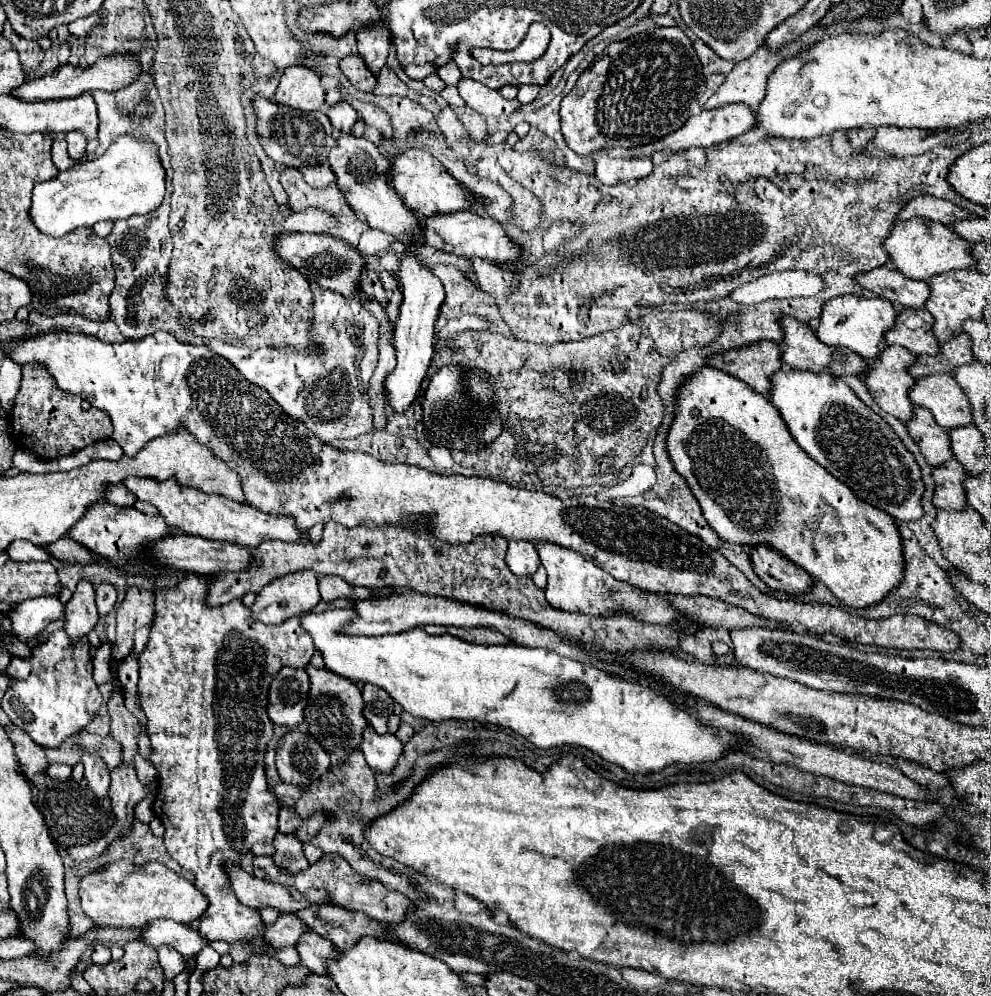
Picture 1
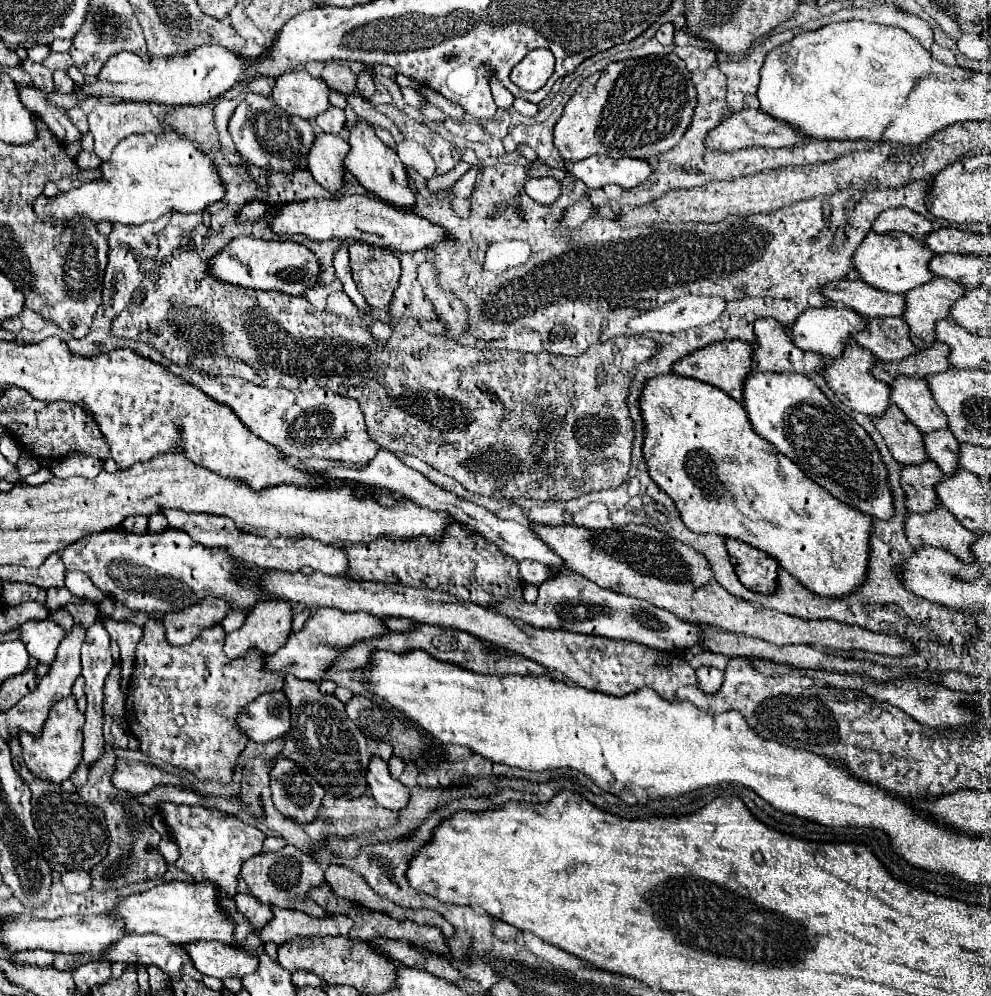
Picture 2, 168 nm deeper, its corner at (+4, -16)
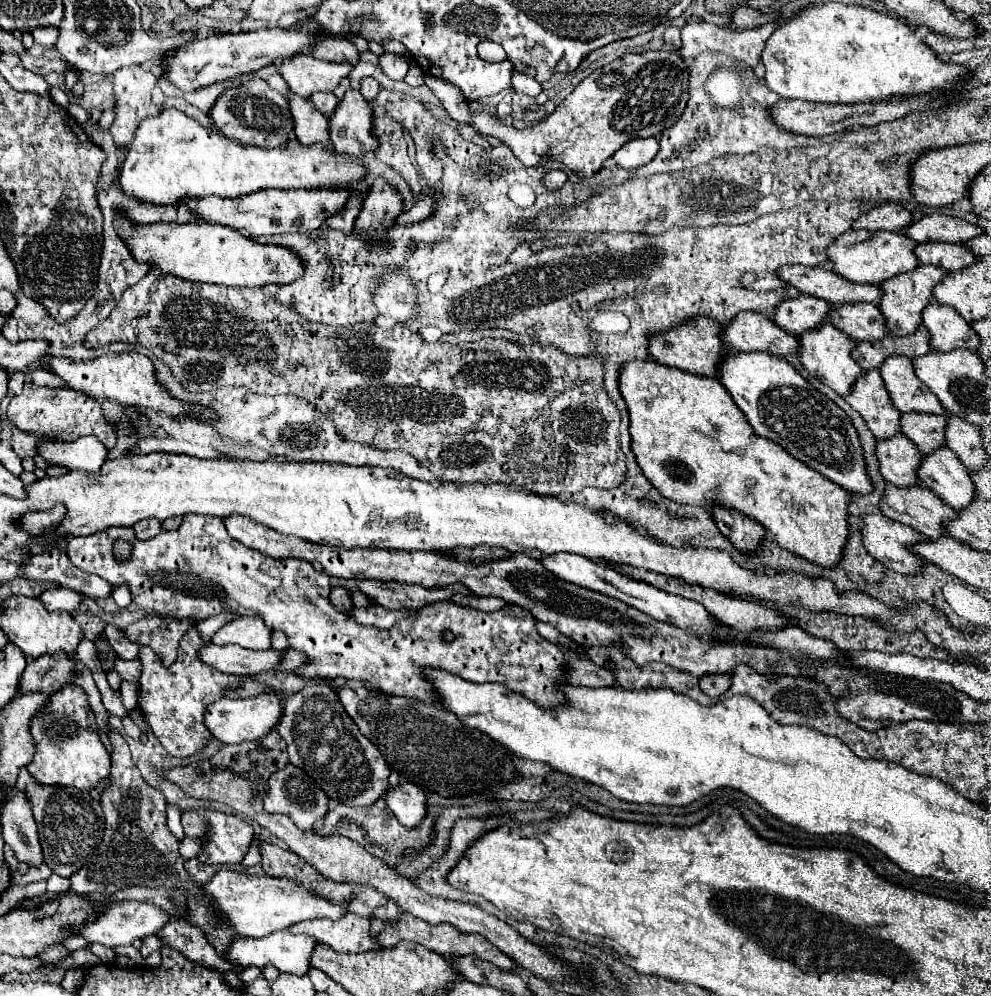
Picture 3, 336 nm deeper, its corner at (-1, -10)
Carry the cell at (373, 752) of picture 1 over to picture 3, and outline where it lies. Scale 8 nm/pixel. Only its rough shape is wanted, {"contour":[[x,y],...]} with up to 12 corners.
{"contour":[[412,782],[386,792],[386,804],[406,828],[426,816],[426,794]]}

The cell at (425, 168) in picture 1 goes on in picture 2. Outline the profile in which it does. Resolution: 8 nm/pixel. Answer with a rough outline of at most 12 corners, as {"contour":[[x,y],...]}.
{"contour":[[363,120],[349,128],[345,168],[371,194],[415,208],[399,156]]}

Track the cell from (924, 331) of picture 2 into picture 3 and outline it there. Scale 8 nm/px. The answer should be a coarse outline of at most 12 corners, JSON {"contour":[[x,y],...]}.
{"contour":[[920,264],[880,284],[892,334],[914,334],[932,288],[946,276]]}

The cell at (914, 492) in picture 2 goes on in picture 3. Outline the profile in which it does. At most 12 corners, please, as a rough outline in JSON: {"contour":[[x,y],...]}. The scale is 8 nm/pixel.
{"contour":[[904,434],[876,438],[880,474],[920,484],[922,454]]}

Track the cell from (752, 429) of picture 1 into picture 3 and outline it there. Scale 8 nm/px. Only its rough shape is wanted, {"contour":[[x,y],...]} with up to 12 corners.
{"contour":[[628,360],[664,498],[734,508],[836,566],[850,492],[758,438],[718,378]]}

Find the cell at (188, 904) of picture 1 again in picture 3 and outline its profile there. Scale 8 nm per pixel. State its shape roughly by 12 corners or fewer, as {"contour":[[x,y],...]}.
{"contour":[[222,868],[206,894],[244,938],[346,914],[290,878]]}

